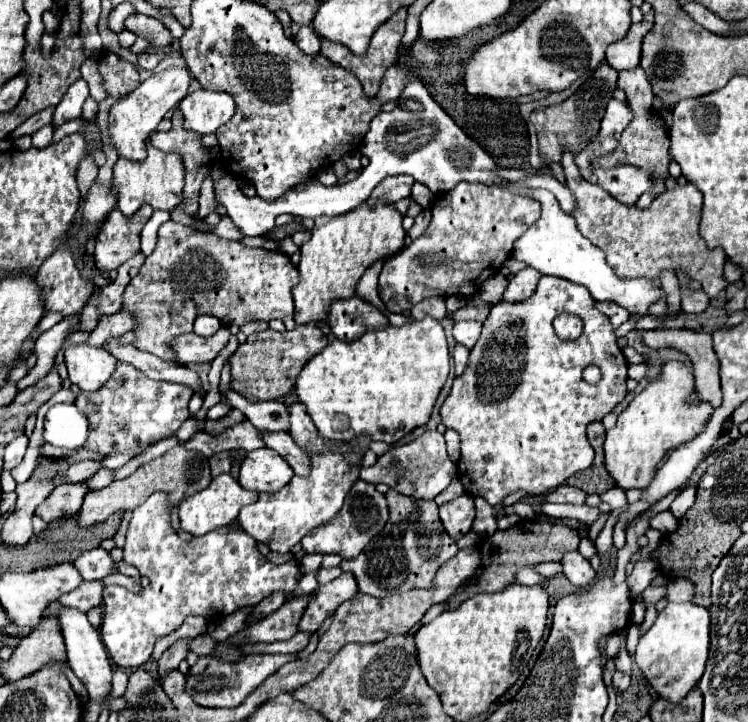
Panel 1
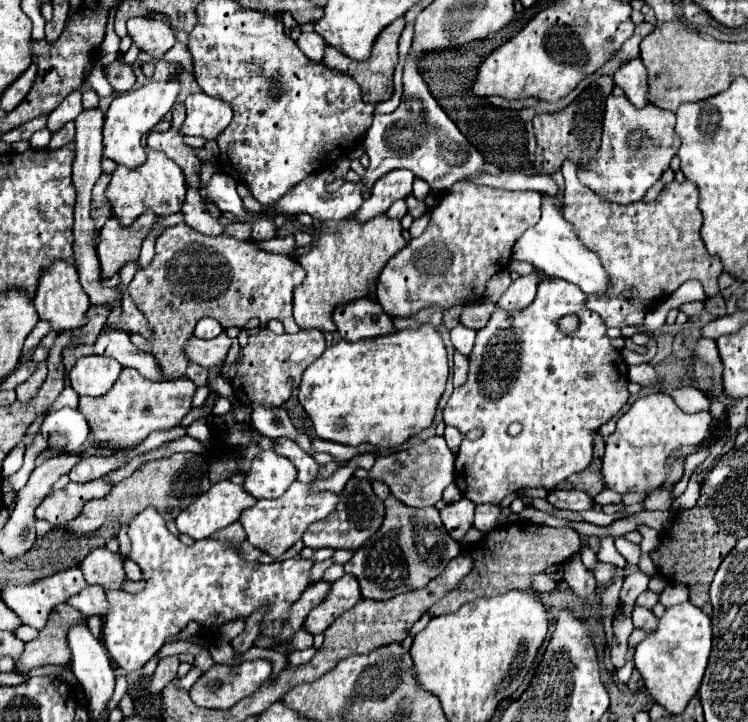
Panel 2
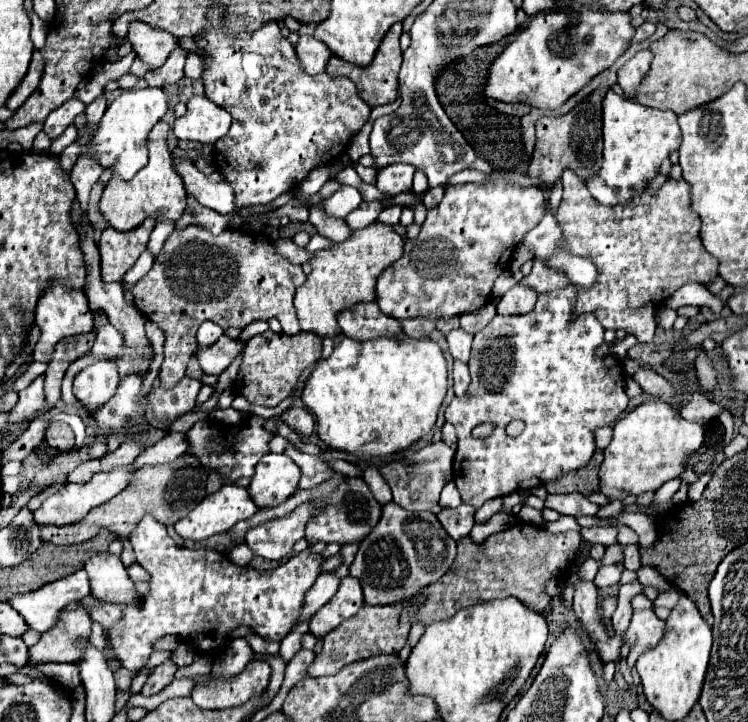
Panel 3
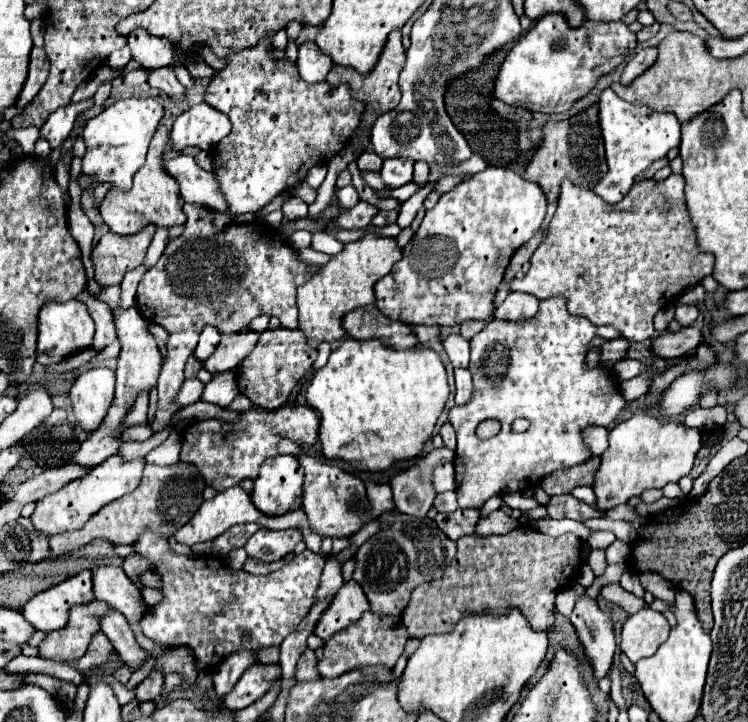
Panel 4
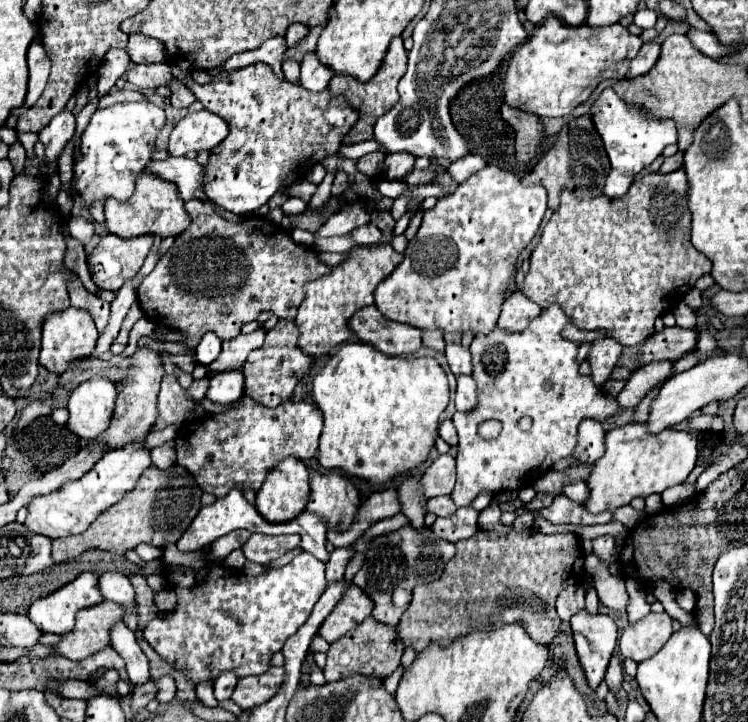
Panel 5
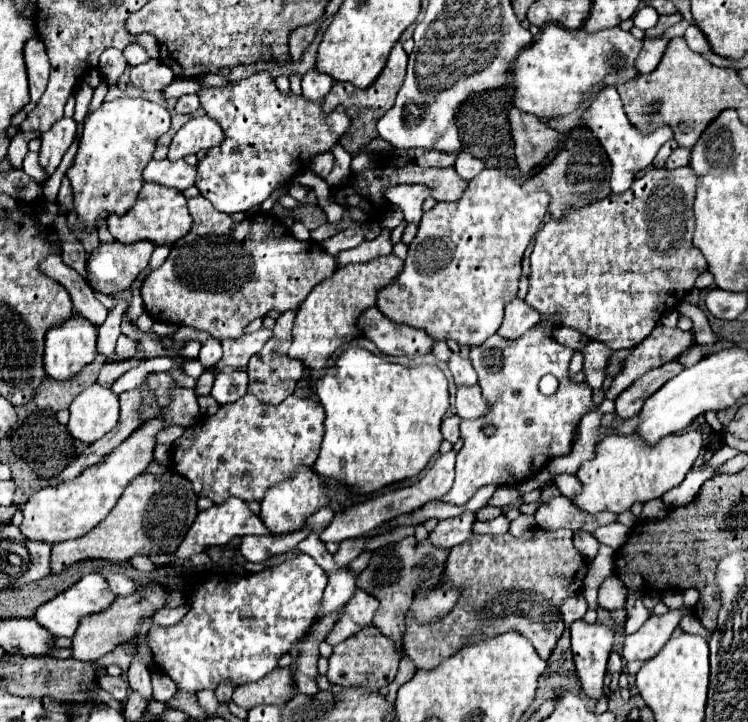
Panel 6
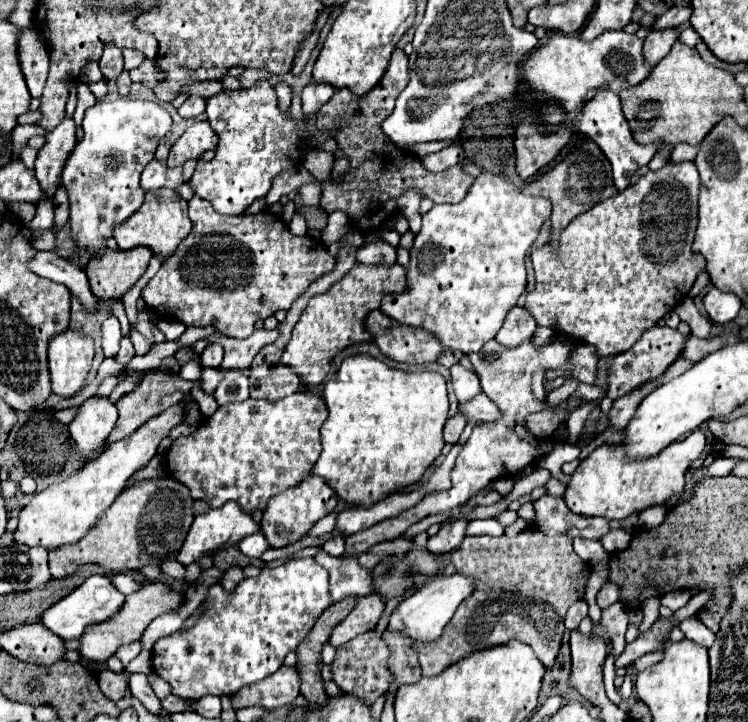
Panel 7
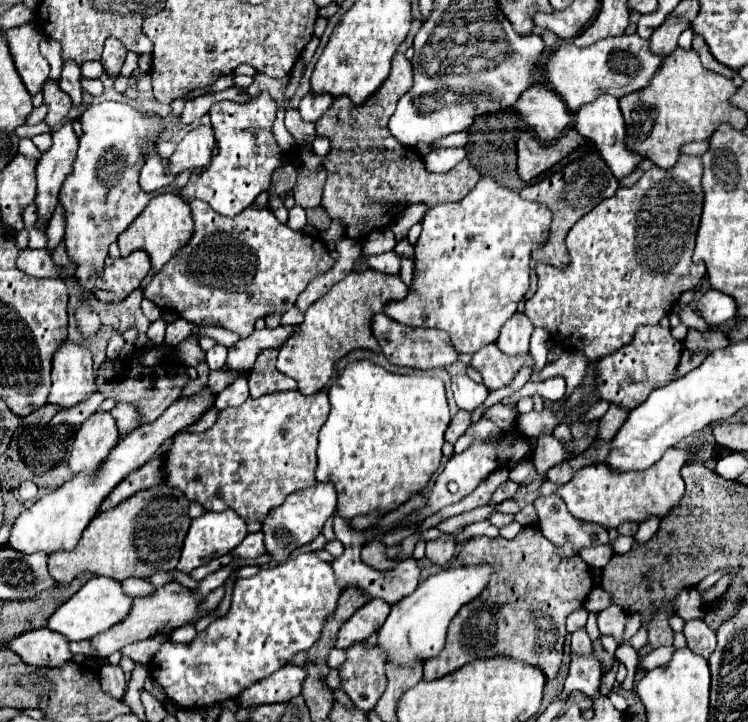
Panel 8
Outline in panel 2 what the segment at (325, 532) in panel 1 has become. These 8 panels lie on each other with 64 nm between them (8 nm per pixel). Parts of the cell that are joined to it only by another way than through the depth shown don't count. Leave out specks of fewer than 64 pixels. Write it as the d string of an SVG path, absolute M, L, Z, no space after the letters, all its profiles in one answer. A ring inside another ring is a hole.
M352 476L348 480L346 488L342 490L342 498L340 498L336 512L332 512L332 516L328 516L328 520L320 520L318 524L312 524L302 540L304 540L304 546L308 546L312 550L332 548L332 550L356 552L370 536L376 534L376 530L382 526L382 522L384 522L384 502L374 494L372 484L368 480L360 480L360 478Z

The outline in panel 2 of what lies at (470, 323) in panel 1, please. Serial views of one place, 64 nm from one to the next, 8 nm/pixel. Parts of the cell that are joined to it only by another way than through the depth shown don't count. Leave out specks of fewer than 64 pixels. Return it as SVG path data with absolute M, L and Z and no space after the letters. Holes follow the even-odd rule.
M458 324L456 328L450 330L450 338L452 338L454 348L458 352L462 352L464 356L468 356L472 352L472 346L474 346L474 340L476 340L476 330Z

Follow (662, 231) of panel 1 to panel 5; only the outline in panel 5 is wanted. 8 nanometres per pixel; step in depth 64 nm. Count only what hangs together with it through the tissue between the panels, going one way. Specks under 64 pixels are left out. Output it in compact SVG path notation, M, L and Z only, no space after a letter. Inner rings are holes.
M678 168L672 174L658 174L658 172L656 174L648 174L648 176L636 180L622 198L614 198L614 200L610 200L606 196L596 196L596 198L582 200L582 198L574 196L574 192L564 190L562 192L560 208L552 214L550 222L544 226L542 238L540 238L538 246L534 248L534 252L530 256L530 270L528 270L528 276L522 282L522 292L526 296L530 296L530 300L534 300L540 308L546 308L552 302L560 304L562 310L566 312L566 316L570 316L572 322L576 326L580 326L582 330L604 328L604 330L608 330L610 338L618 340L622 346L634 346L634 344L646 342L654 334L654 320L656 320L656 316L660 316L660 314L676 308L678 300L690 288L694 288L696 280L700 276L704 276L704 274L710 274L710 260L690 244L690 210L688 210L688 204L686 204L686 188L688 188L686 172L682 168Z

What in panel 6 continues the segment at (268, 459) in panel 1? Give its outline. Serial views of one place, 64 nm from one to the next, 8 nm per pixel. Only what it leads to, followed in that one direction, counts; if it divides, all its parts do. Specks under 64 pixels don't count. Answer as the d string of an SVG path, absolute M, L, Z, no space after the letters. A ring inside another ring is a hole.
M308 466L296 468L296 472L282 480L280 484L266 490L262 502L260 502L260 518L262 522L274 532L274 534L290 534L296 532L302 522L316 510L320 510L320 482L322 478Z

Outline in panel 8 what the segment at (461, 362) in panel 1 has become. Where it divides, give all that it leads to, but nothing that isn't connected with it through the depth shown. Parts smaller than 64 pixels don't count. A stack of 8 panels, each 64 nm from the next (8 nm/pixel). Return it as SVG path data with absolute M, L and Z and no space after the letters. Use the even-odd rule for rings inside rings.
M492 404L492 406L488 406L482 412L482 416L488 418L488 420L492 420L500 430L508 430L508 428L512 428L516 424L518 412L512 410L512 408L508 408L508 406L504 406L504 404Z

